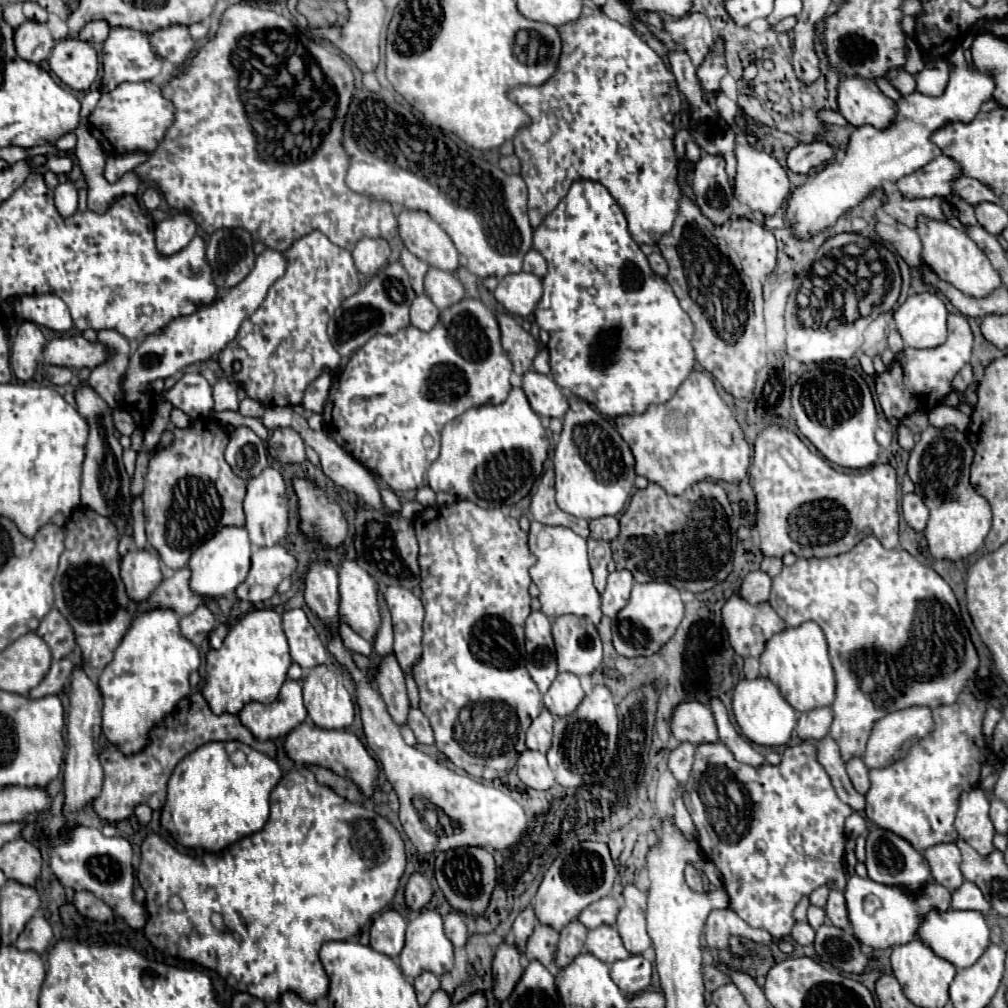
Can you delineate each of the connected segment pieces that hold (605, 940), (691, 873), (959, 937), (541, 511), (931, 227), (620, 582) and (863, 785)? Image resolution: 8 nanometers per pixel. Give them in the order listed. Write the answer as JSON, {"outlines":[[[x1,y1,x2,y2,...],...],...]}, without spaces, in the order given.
{"outlines":[[[601,925,597,929,591,929,585,941,585,951,589,951,607,965,629,957,629,951,623,947,617,929,611,925]],[[689,865,689,867,685,869,685,879,687,879,687,885,689,885,693,891,703,893,703,879,701,879,701,873,699,873,697,867]],[[931,911,919,927,919,939,925,939,937,955,949,959,955,967,971,967,989,945,989,927,985,915,979,911]],[[547,469,541,477,541,483,535,491,535,495,531,497,531,515,535,521,545,523,545,525,563,525,569,527,573,531,577,531,577,535,587,537,589,535,589,523,585,519,577,519,565,511,561,511,555,503,555,475,553,469]],[[927,217,917,219,915,231,923,243,923,249,921,249,923,261,929,267,933,267,933,271,937,271,941,279,945,279,947,283,953,283,959,291,965,291,971,297,985,297,993,289,1001,287,999,273,993,269,987,255,977,247,977,243,965,231,955,229,947,221,935,221]],[[613,571,607,579,607,589,601,595,601,611,605,617,613,619,629,601,633,587,633,575,629,571]],[[851,757,847,763,847,773,849,779,853,781,853,785,857,787,857,791,861,791,863,795,869,791,869,769,865,767,861,757]]]}

